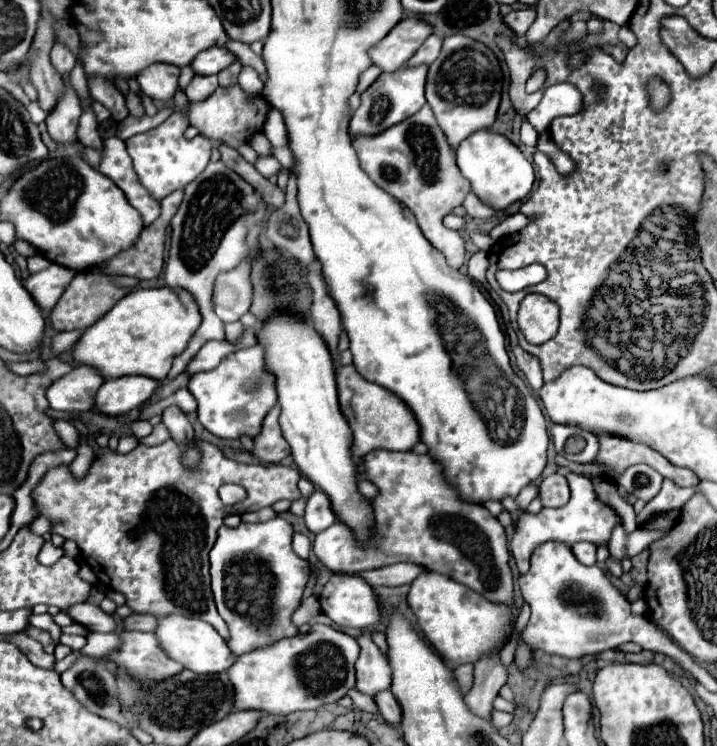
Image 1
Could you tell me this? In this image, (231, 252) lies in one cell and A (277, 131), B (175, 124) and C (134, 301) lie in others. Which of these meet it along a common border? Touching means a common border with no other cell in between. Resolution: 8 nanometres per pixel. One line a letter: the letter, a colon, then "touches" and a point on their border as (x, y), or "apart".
A: apart
B: touches (197, 176)
C: touches (194, 331)

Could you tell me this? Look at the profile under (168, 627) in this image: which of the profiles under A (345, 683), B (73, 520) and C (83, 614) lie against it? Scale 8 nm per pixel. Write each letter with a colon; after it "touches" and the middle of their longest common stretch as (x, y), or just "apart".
A: touches (232, 664)
B: touches (199, 619)
C: apart

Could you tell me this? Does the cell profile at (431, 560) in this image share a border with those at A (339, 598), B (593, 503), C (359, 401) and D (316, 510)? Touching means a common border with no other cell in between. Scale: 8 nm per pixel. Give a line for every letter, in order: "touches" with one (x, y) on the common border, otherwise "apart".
A: touches (346, 572)
B: touches (509, 550)
C: touches (385, 449)
D: touches (326, 529)

